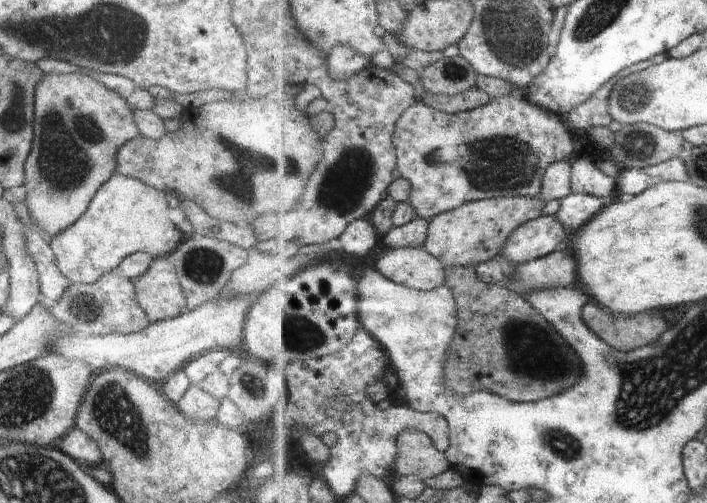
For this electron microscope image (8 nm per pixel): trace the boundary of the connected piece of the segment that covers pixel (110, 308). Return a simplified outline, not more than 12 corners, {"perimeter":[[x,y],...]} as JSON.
{"perimeter":[[116,272],[71,283],[50,308],[85,337],[151,322]]}

